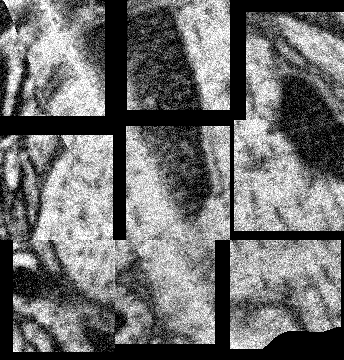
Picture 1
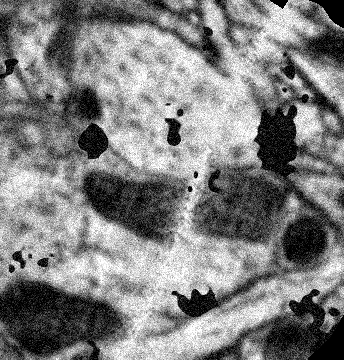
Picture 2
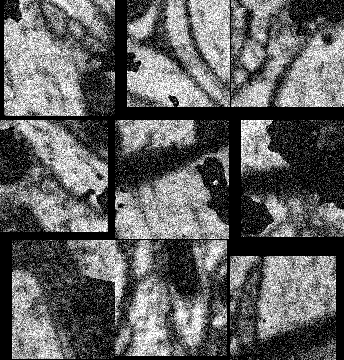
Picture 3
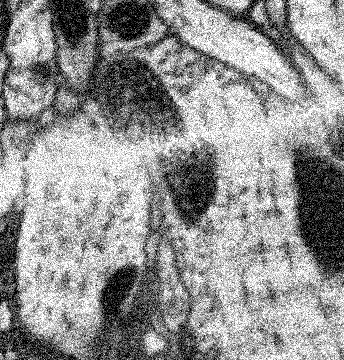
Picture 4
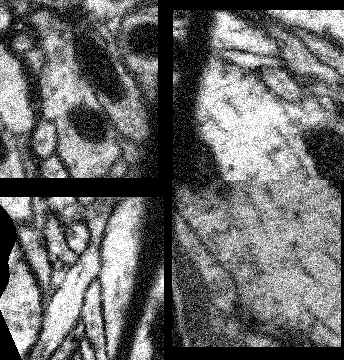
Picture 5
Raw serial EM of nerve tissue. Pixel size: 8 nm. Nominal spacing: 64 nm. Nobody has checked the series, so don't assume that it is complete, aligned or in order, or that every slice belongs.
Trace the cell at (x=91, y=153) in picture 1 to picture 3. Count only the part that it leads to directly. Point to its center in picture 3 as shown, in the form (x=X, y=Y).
(x=325, y=284)

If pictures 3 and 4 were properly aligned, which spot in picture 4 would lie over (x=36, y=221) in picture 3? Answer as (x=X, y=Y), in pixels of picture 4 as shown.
(x=152, y=71)

